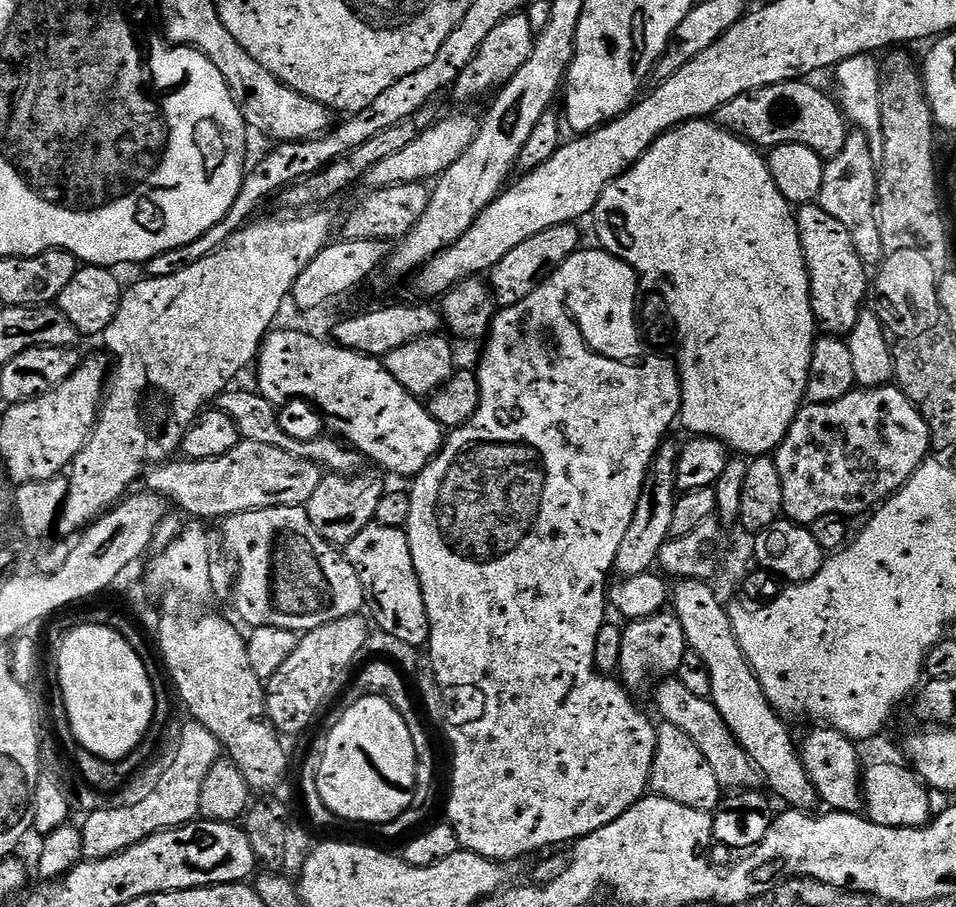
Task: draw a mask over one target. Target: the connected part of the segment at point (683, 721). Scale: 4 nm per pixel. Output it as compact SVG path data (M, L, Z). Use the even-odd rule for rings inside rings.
M678 678L661 680L664 681L656 688L656 708L660 711L661 716L659 719L670 726L678 726L678 730L682 730L682 734L686 734L690 738L690 742L694 742L694 746L698 746L698 750L702 750L702 758L706 758L706 762L710 762L710 770L714 770L714 778L718 778L721 789L727 790L729 793L759 789L762 777L758 766L754 766L754 762L746 754L746 750L742 750L742 746L738 746L734 734L730 734L730 726L726 726L726 721L722 719L722 714L718 714L711 699L698 698L698 694L690 694L690 690L686 690L686 686L682 686L682 682Z

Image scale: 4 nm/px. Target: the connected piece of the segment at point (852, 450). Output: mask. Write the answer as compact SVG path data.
M857 387L838 402L805 403L794 418L790 430L774 453L778 478L782 478L784 516L796 524L811 526L822 514L838 514L845 518L871 513L888 497L900 491L903 484L929 459L932 432L924 415L901 388Z

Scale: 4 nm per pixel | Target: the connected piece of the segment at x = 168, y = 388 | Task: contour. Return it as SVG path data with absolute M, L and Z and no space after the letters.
M308 210L303 214L292 214L289 216L292 216L289 220L253 219L236 231L214 254L202 258L202 262L194 262L194 266L186 266L186 270L178 270L178 274L173 276L143 278L144 280L138 281L133 288L130 288L130 286L124 288L124 296L120 299L118 314L114 318L114 322L110 322L108 329L102 333L102 341L104 340L105 346L112 351L113 357L111 356L111 359L114 361L114 371L110 376L111 384L107 389L106 399L103 401L100 415L96 418L96 425L93 426L87 442L84 443L84 449L72 460L70 471L67 473L68 493L64 499L64 507L60 509L58 517L59 531L77 531L76 533L79 533L81 530L88 528L93 521L100 519L101 515L107 512L109 508L119 504L125 496L129 495L130 489L133 487L131 484L139 476L141 479L149 468L173 459L181 451L184 435L200 419L200 413L211 405L208 403L212 399L213 403L231 385L228 383L247 364L249 367L256 357L259 356L260 347L264 345L265 336L273 331L275 324L272 323L279 318L280 311L284 308L284 300L286 304L286 301L291 297L292 287L298 278L298 274L302 274L302 270L306 270L306 266L310 266L312 259L333 239L332 216L328 213L328 210Z

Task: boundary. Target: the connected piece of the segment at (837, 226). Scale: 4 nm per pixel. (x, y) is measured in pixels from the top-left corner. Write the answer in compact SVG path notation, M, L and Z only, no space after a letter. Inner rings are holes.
M819 203L801 204L796 212L796 221L800 231L800 241L804 257L808 263L808 277L812 283L812 309L816 315L816 323L825 333L841 338L847 337L854 330L854 322L858 322L862 309L865 307L864 295L868 292L869 269L862 262L858 250L854 246L854 238L838 218L830 218Z

